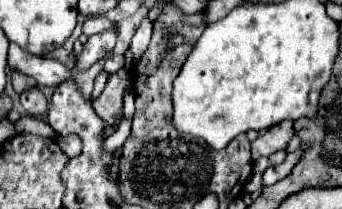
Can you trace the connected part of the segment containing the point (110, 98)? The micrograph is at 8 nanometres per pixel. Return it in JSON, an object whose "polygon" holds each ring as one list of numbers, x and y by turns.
{"polygon":[[120,69,118,73,112,73,108,77,108,83,102,91,102,95,92,101,92,107,96,111,96,115,104,121,104,129,102,129,102,137,106,139,108,135,112,135,118,125,120,125,120,111,122,111,122,95,124,91,130,87,130,79,128,73,124,69]]}

